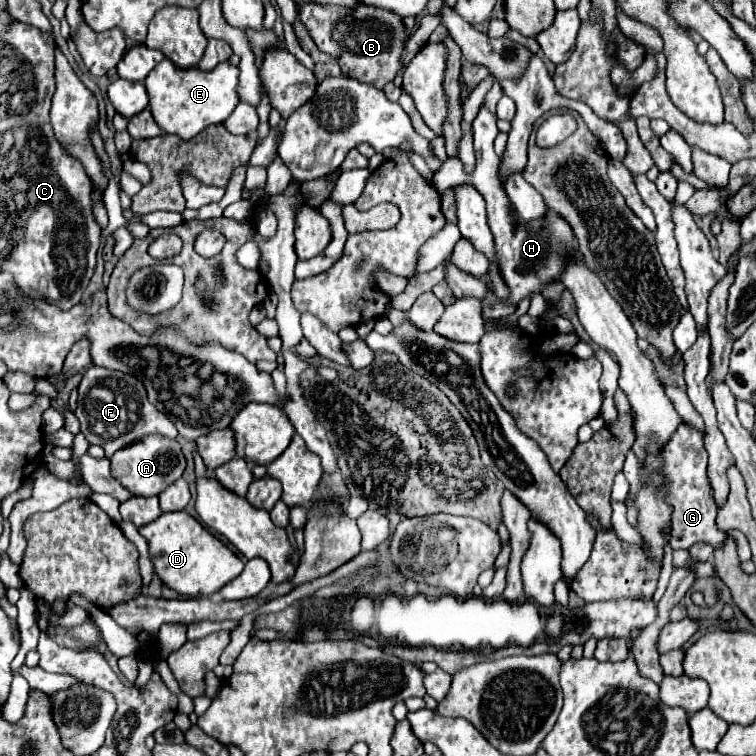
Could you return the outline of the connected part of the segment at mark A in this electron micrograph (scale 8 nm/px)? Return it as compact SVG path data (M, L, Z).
M146 436L138 442L118 450L110 458L110 462L112 462L112 476L122 486L126 486L134 496L160 494L164 488L168 488L172 482L176 482L182 476L182 470L186 468L186 458L182 460L180 444L176 440L164 438L164 436Z

